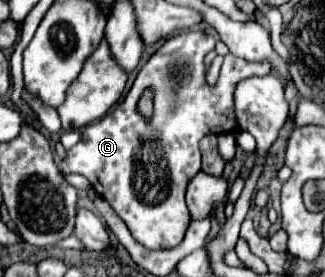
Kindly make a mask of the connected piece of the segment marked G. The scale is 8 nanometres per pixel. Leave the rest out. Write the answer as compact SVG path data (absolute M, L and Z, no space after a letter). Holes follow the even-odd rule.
M180 32L174 38L166 40L166 44L162 44L140 68L136 82L132 84L124 102L118 108L114 108L108 116L86 126L82 130L80 144L66 150L66 158L60 164L60 172L64 176L68 174L86 176L92 188L98 192L98 196L104 198L116 210L116 214L128 224L132 236L150 250L174 248L182 242L184 232L190 224L190 212L184 202L184 190L190 178L194 178L194 174L201 170L199 142L204 134L210 132L220 134L238 130L238 120L234 114L234 86L252 76L266 76L272 70L270 62L246 62L244 58L238 56L226 56L218 82L210 86L204 76L206 72L204 56L212 48L214 38L204 32ZM146 88L154 92L154 114L150 120L146 120L138 112L138 100Z

